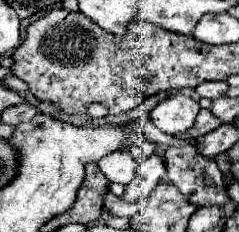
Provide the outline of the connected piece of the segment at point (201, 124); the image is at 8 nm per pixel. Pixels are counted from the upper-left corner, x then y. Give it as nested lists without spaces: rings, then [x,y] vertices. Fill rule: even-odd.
[[[201,109],[196,118],[194,128],[190,128],[190,130],[184,132],[184,134],[174,134],[174,138],[182,138],[182,140],[198,138],[198,136],[202,136],[202,134],[207,134],[210,130],[214,130],[218,124],[220,124],[220,120],[212,118],[210,110]]]

